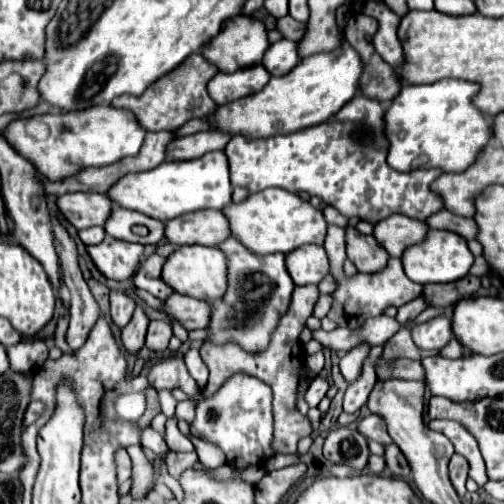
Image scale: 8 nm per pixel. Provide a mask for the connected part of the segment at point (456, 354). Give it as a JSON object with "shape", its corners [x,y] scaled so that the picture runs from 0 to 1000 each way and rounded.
{"shape":[[[897,671],[869,702],[873,706],[881,706],[881,710],[913,710],[917,706],[917,698],[921,698],[921,690],[909,683],[909,675],[905,671]]]}

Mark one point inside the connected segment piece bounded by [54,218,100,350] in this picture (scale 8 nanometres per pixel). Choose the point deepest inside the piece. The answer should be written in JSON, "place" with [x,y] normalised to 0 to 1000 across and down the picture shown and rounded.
{"place":[167,617]}

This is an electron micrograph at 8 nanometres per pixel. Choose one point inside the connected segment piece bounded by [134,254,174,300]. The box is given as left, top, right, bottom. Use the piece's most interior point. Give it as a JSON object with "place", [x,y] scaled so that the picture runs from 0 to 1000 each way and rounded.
{"place":[292,548]}

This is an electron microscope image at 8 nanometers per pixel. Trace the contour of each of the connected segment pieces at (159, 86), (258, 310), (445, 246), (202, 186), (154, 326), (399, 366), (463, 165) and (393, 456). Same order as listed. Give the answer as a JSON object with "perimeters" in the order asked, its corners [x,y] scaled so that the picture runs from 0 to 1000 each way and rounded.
{"perimeters":[[[[381,107],[353,135],[333,143],[333,151],[321,151],[310,163],[302,163],[286,187],[278,187],[278,190],[234,190],[230,198],[222,198],[222,210],[266,222],[274,246],[290,262],[317,262],[317,258],[345,262],[349,254],[357,254],[373,238],[405,234],[429,218],[429,206],[421,202],[421,194],[409,183],[409,167],[429,143],[433,139],[425,135],[425,127],[405,119],[401,107]]],[[[464,468],[433,484],[452,516],[452,571],[444,587],[429,599],[417,599],[421,627],[409,647],[413,667],[405,679],[421,683],[472,683],[496,702],[524,698],[536,683],[556,631],[571,619],[583,560],[563,528],[563,504],[512,508],[488,496]]],[[[849,456],[849,468],[837,484],[821,484],[802,496],[798,504],[802,540],[817,560],[849,563],[849,560],[897,560],[913,556],[929,544],[933,528],[940,524],[940,508],[925,488],[925,476],[917,468],[905,468],[901,460],[881,456]]],[[[429,298],[385,317],[329,317],[317,325],[317,333],[302,333],[302,341],[266,341],[242,349],[214,373],[210,385],[230,409],[282,421],[321,440],[401,413],[440,417],[460,401],[452,313],[440,298]]],[[[306,635],[290,659],[290,687],[302,698],[325,698],[333,690],[333,675],[341,671],[341,647],[329,635]]],[[[786,714],[782,722],[758,726],[758,718],[746,718],[746,738],[754,738],[750,746],[766,746],[766,750],[810,750],[810,754],[841,754],[841,726],[833,714]]],[[[881,155],[857,167],[813,171],[802,167],[778,206],[766,214],[766,274],[770,274],[770,325],[790,341],[829,333],[873,333],[877,341],[921,341],[968,286],[976,250],[933,194],[948,171],[921,159]]],[[[786,881],[766,885],[766,921],[770,921],[770,929],[774,929],[786,944],[794,944],[794,948],[802,948],[802,952],[813,952],[817,937],[813,937],[810,913],[806,913],[806,905],[798,901],[798,893],[794,893]]]]}

